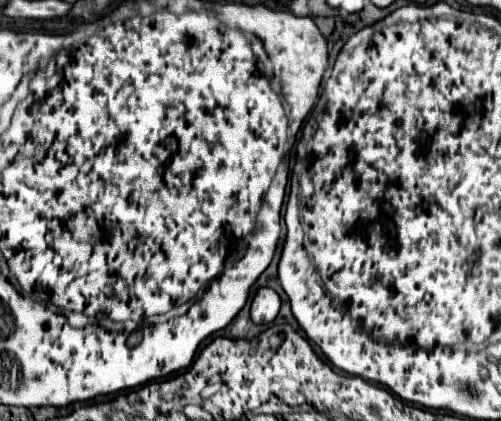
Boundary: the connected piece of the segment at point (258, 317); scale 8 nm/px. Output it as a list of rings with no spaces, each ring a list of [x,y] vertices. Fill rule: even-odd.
[[[259,287],[251,301],[251,319],[259,323],[271,323],[281,307],[279,295],[271,287]]]

